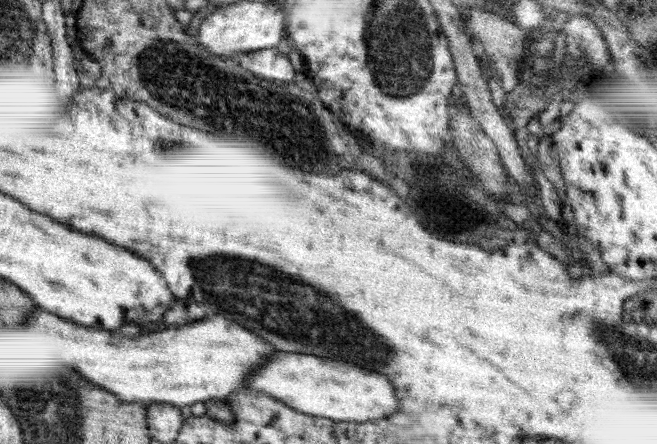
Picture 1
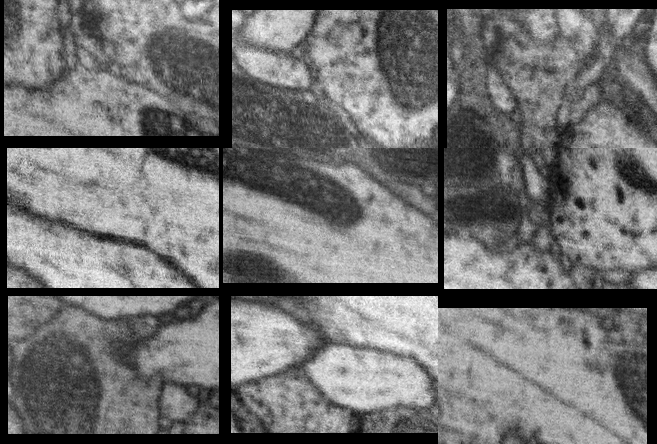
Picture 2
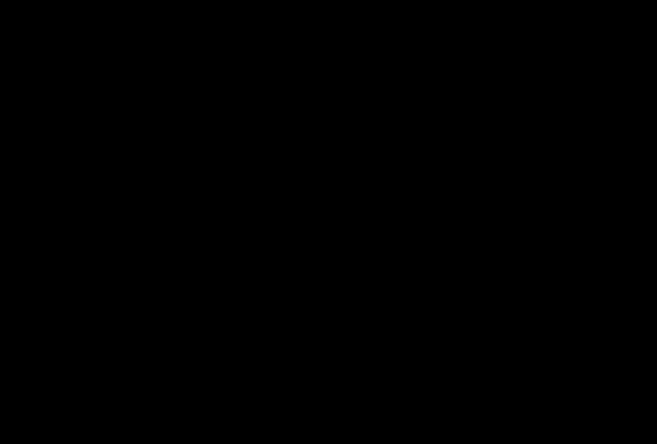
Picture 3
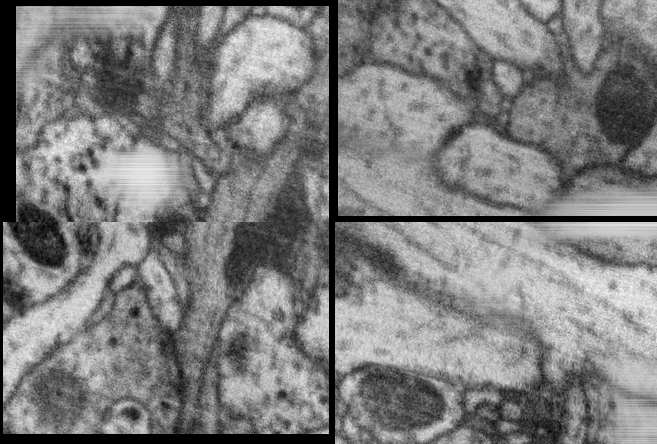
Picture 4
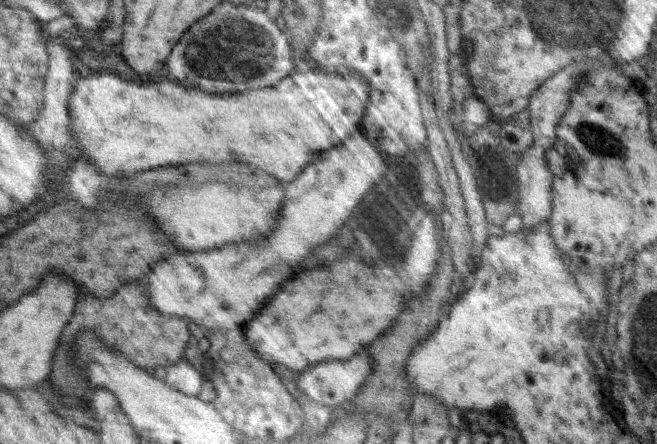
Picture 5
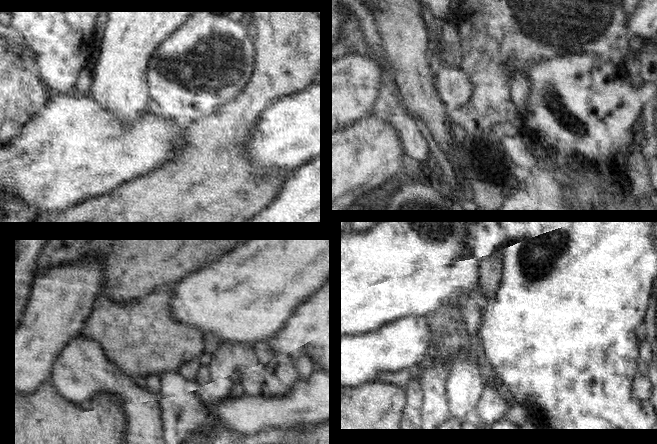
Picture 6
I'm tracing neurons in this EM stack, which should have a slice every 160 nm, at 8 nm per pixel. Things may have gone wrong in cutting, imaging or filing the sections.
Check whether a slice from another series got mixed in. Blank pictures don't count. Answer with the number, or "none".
none

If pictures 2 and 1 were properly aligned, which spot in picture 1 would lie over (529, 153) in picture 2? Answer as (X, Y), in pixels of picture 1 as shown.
(523, 161)

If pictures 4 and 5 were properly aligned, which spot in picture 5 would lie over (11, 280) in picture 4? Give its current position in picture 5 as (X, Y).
(634, 105)

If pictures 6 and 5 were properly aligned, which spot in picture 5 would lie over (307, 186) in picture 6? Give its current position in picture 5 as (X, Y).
(331, 171)

